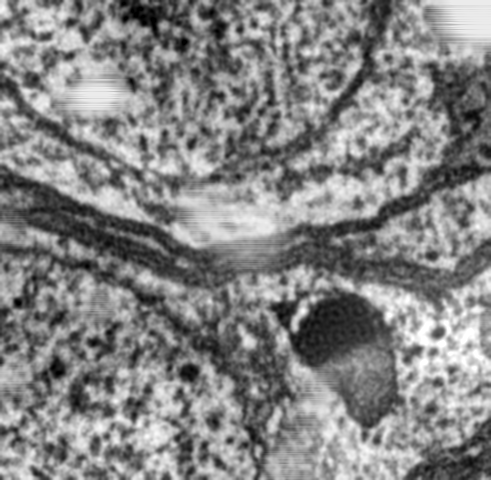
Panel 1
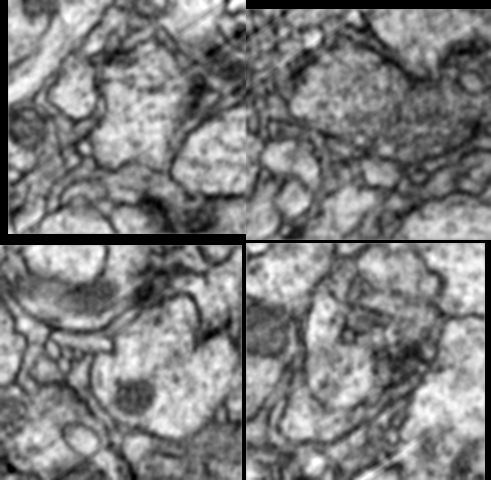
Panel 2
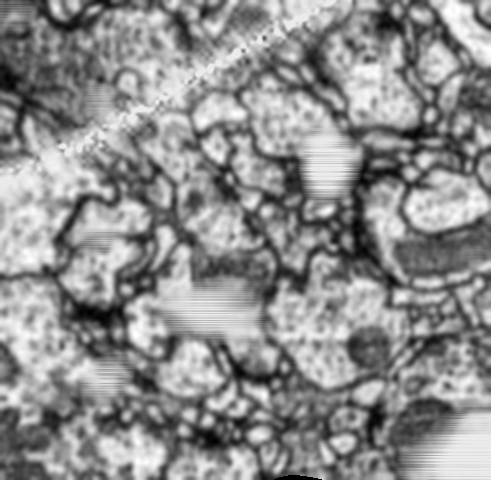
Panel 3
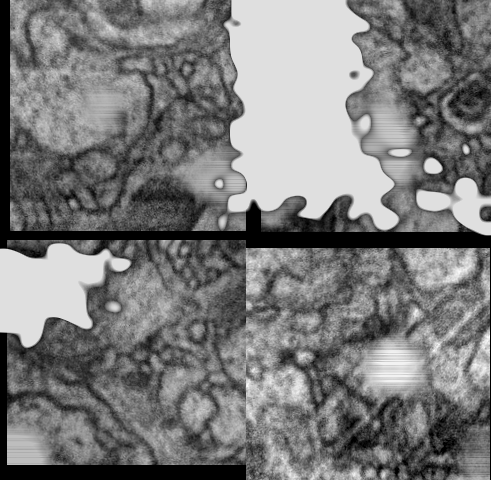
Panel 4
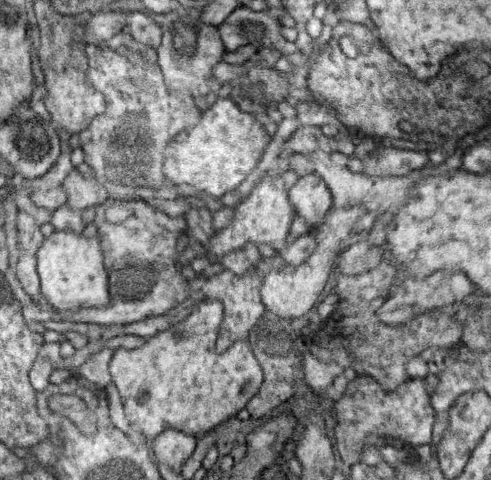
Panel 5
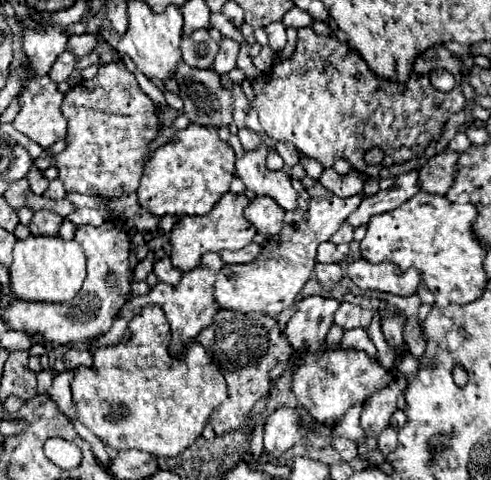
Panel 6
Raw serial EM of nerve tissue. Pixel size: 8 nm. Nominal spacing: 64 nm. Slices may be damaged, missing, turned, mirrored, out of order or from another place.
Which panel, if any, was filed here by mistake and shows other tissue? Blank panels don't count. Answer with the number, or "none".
1

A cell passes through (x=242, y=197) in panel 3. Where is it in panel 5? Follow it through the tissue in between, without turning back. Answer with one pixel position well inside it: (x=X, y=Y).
(x=297, y=253)

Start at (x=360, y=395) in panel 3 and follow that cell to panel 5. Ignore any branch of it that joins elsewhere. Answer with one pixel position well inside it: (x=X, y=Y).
(x=171, y=449)

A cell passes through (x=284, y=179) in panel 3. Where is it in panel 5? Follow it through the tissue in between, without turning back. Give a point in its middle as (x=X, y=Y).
(x=265, y=217)

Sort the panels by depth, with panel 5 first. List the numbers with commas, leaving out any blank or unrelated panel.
5, 4, 6, 2, 3

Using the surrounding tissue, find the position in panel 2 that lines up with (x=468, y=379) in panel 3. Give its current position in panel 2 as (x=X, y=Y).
(x=32, y=436)

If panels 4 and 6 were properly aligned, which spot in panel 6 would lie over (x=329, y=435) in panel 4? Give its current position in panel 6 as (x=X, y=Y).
(x=391, y=456)

